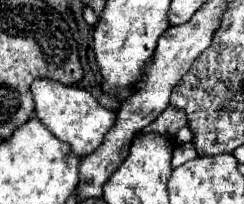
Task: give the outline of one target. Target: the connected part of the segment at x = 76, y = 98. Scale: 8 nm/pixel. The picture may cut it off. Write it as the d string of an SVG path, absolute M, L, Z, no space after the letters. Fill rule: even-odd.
M40 78L32 82L32 96L34 96L34 110L36 118L58 138L70 144L72 152L76 156L86 156L88 152L94 152L100 146L100 140L104 140L108 128L116 122L116 114L104 106L98 104L98 100L76 86L64 86L56 80Z

